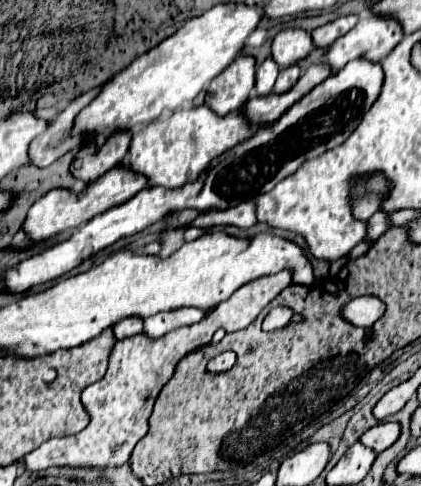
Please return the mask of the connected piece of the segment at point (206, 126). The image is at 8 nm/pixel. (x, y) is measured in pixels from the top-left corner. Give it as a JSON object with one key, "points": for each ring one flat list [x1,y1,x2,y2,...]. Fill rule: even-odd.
{"points":[[207,106,181,108,169,118,159,118,137,132,131,140,127,162,135,172,149,176,149,186,159,184,165,188,179,188,185,182,195,180,209,166,211,158,227,152,227,148,243,142,243,138,251,138,253,132,255,126,251,126,239,110,227,116,217,116]]}

